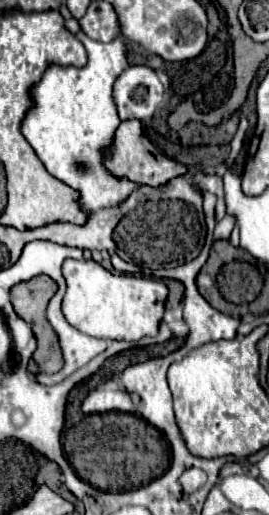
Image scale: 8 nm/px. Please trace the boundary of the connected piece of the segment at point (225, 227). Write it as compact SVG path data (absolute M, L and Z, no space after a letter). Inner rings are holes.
M231 215L223 217L223 219L217 223L217 227L215 227L215 239L229 239L233 227L235 227L235 219L233 219Z

